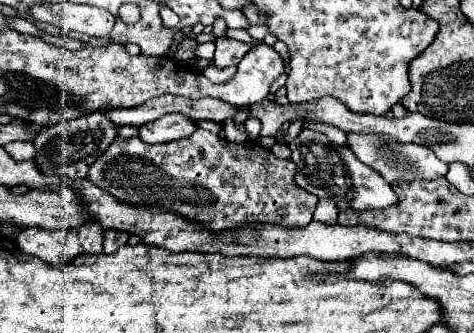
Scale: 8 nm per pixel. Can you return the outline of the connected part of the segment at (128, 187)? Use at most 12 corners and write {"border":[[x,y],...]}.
{"border":[[117,138],[89,180],[213,232],[319,202],[255,140]]}

